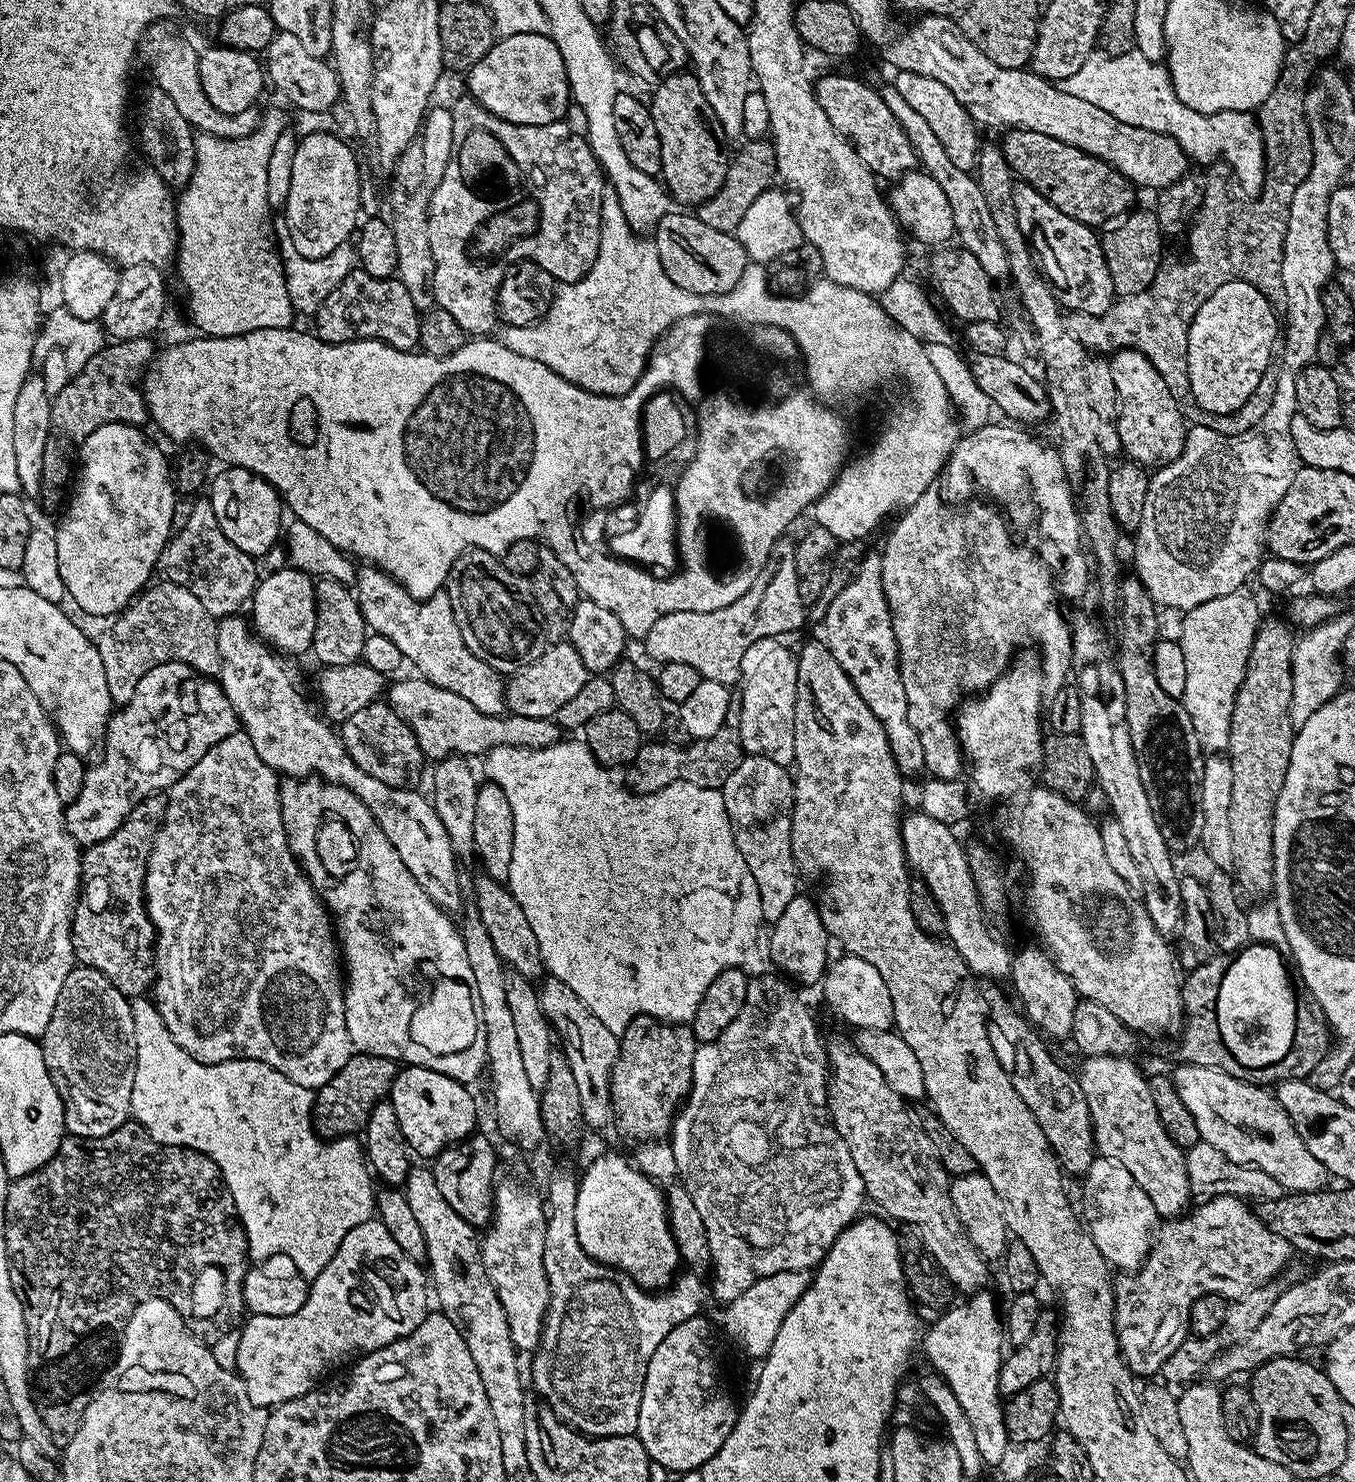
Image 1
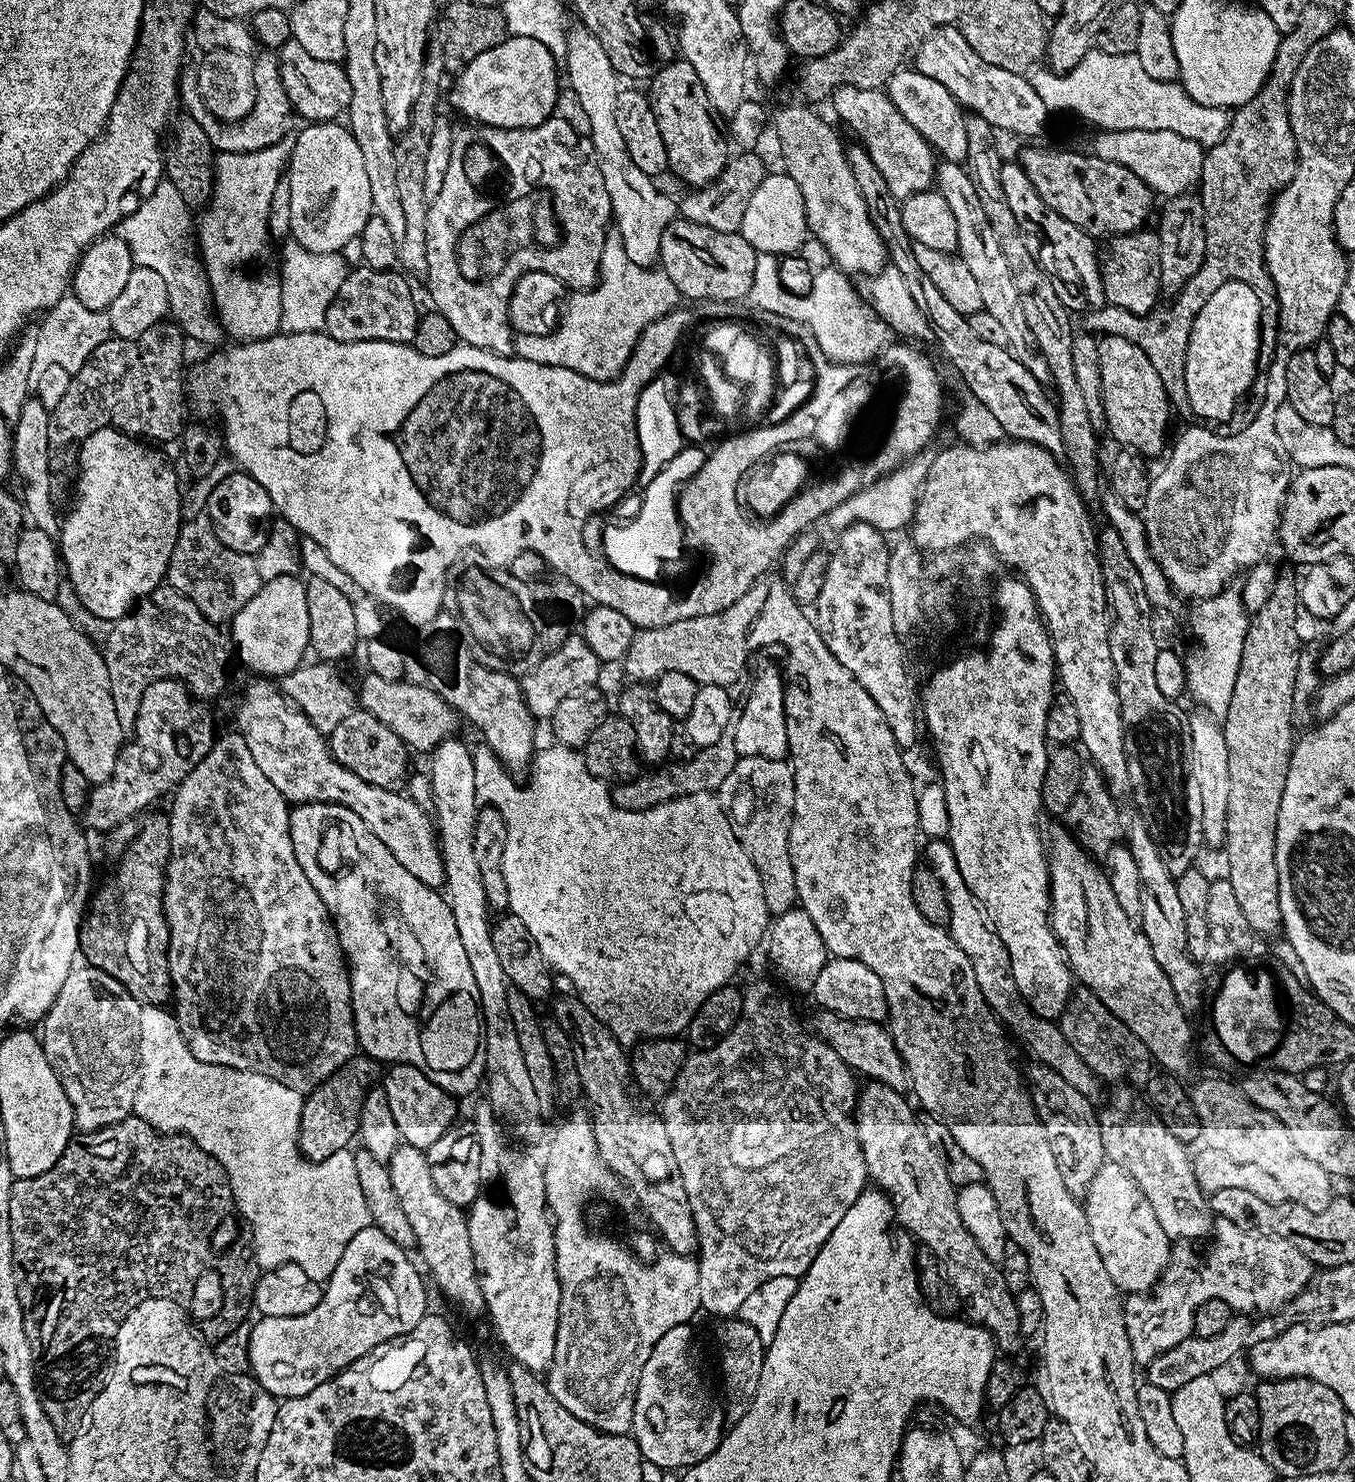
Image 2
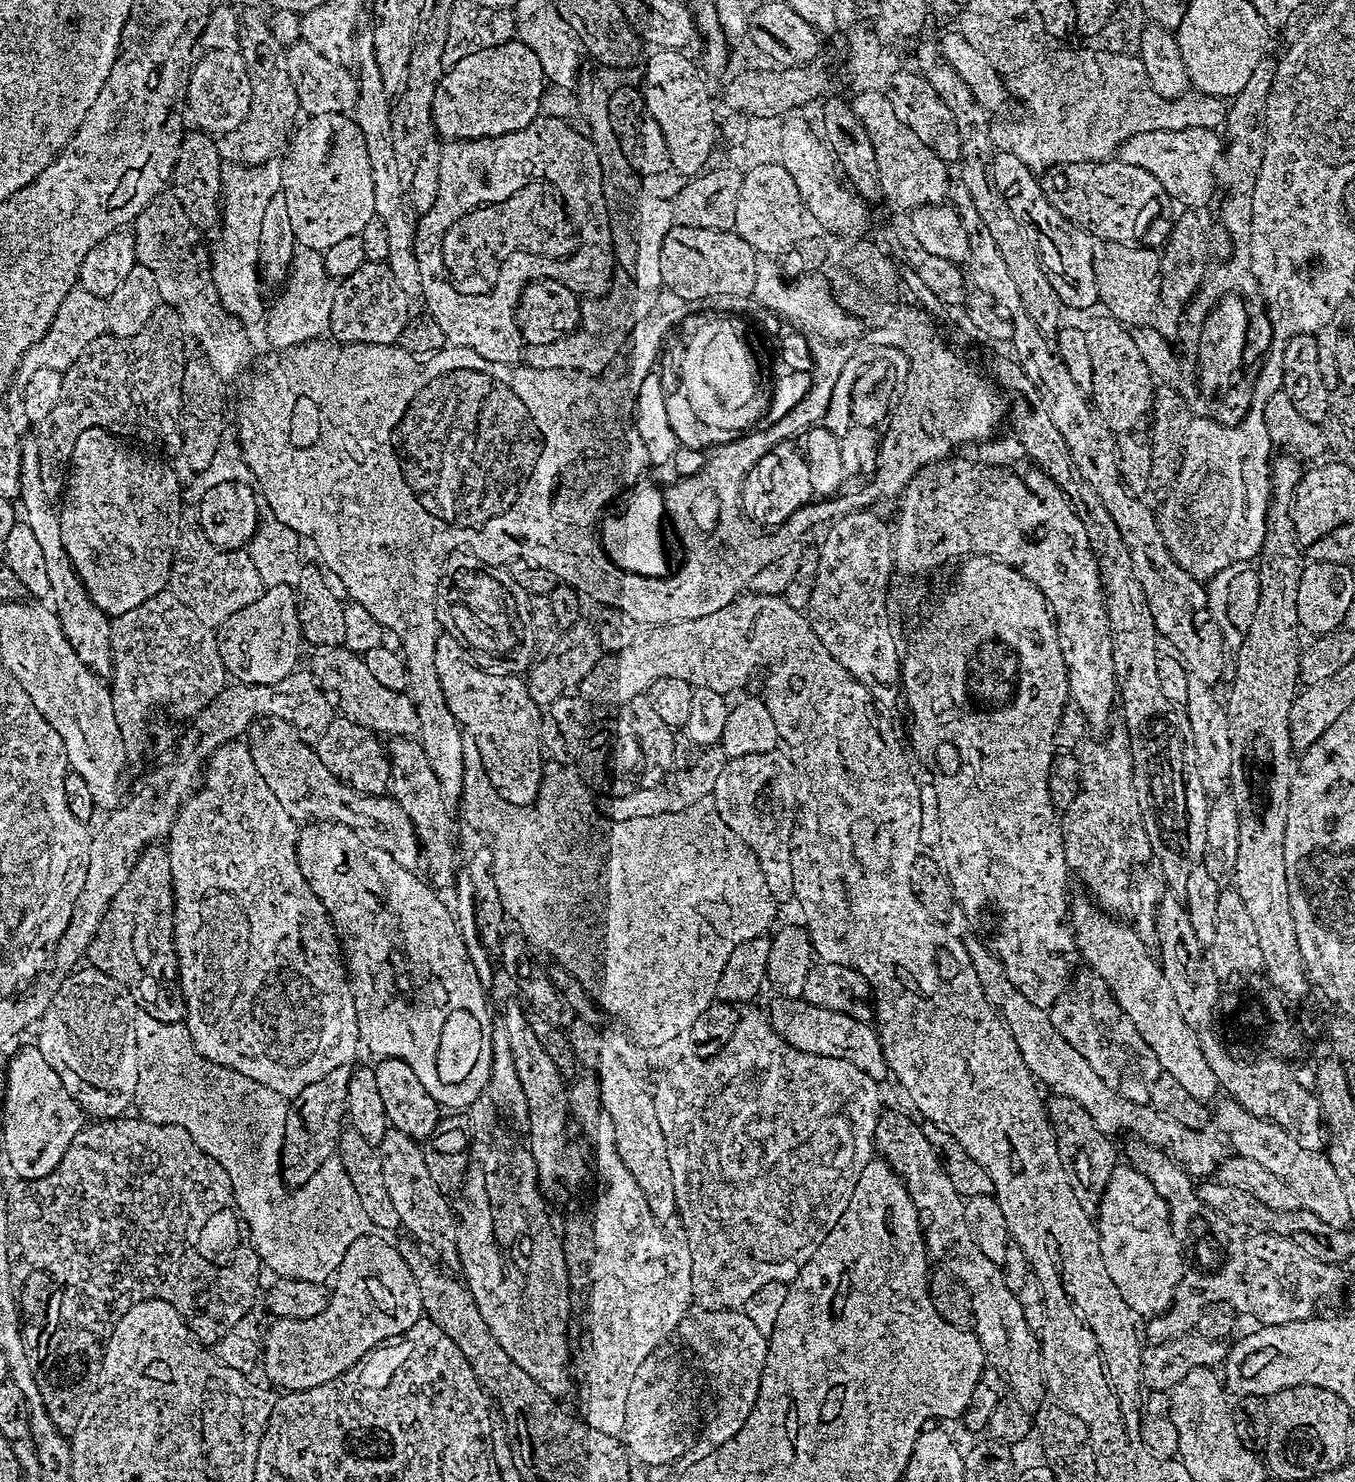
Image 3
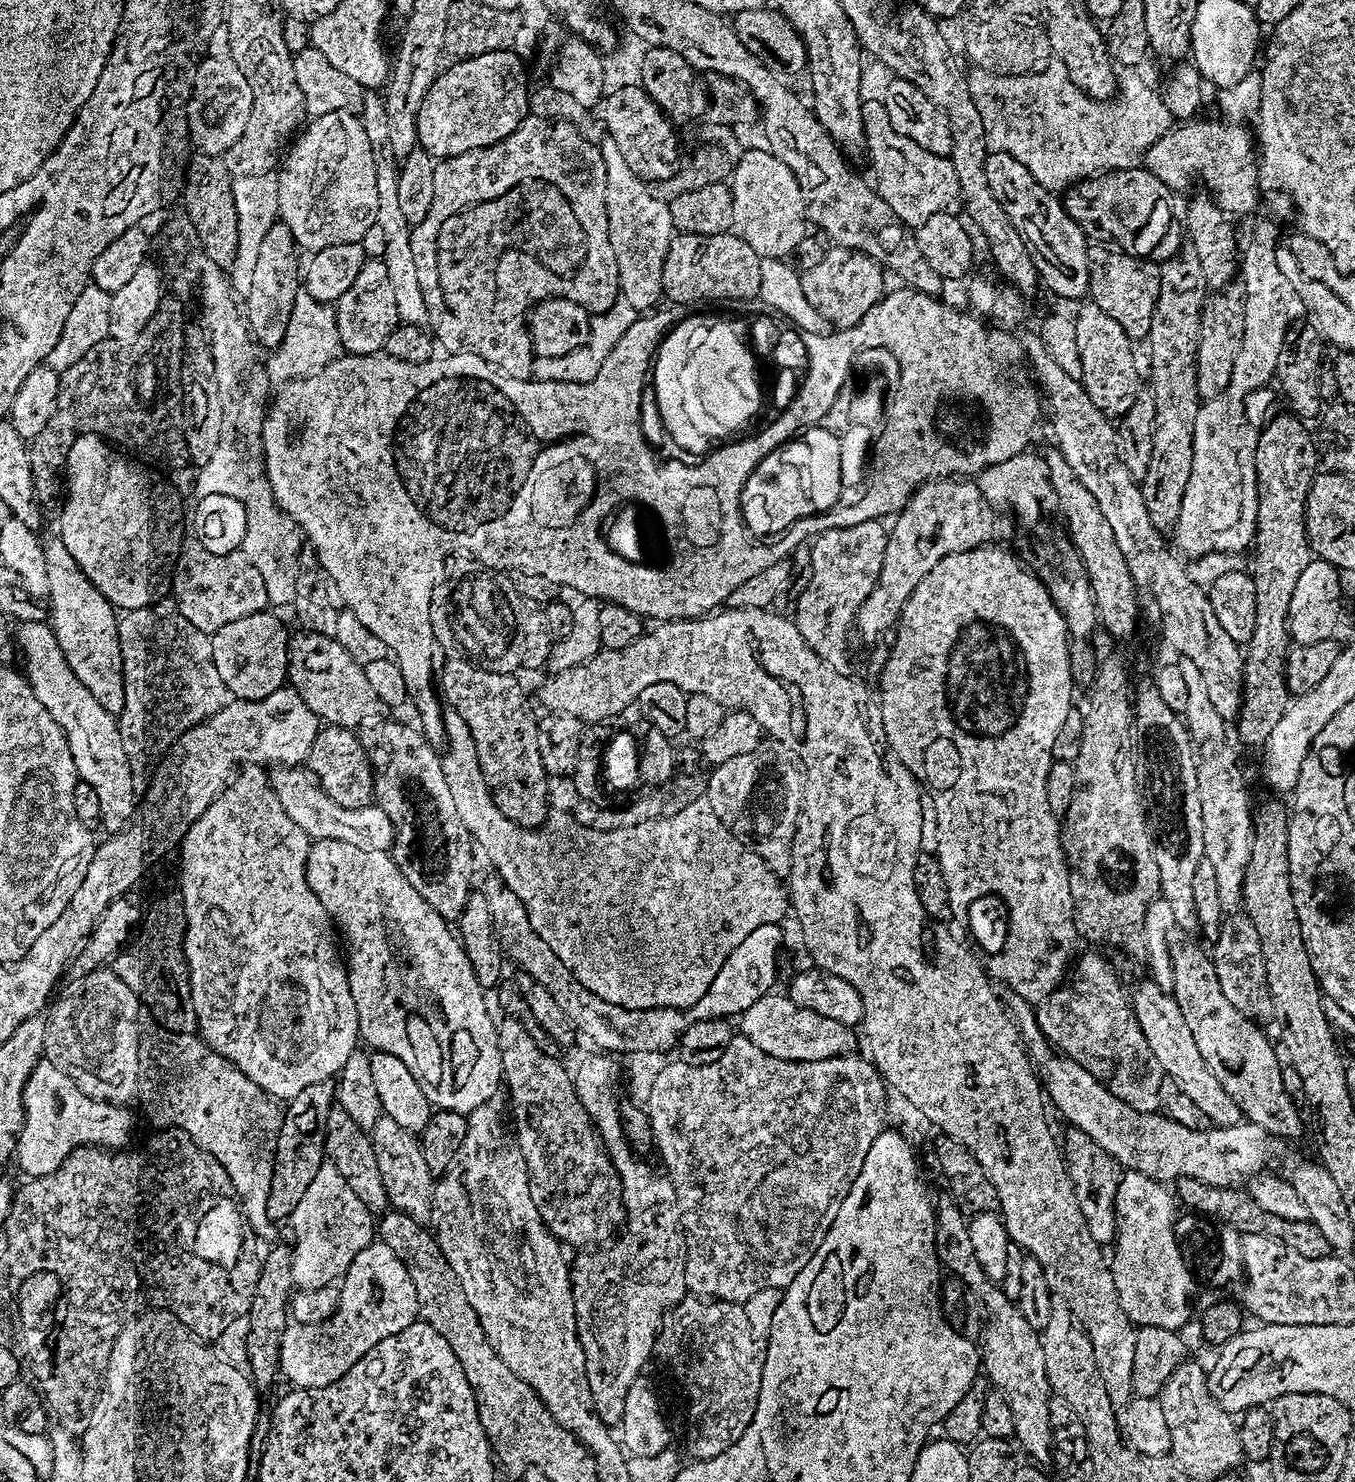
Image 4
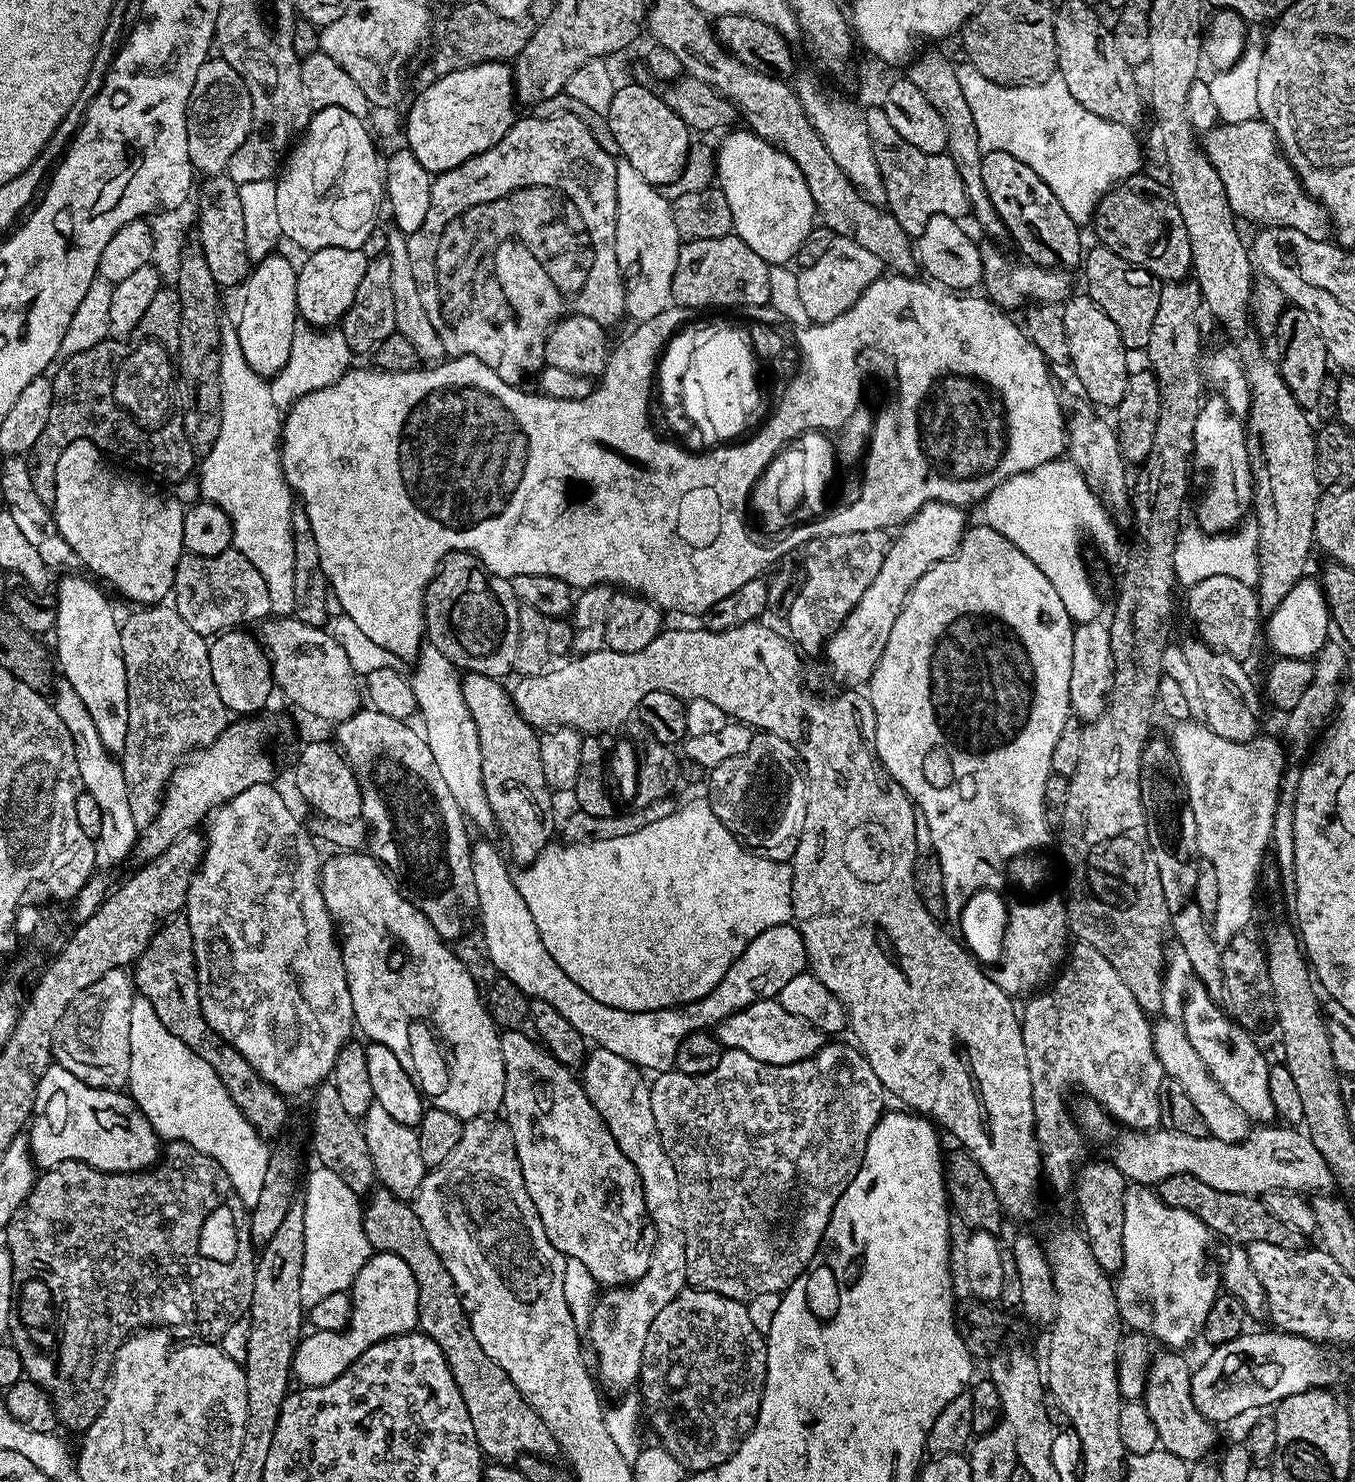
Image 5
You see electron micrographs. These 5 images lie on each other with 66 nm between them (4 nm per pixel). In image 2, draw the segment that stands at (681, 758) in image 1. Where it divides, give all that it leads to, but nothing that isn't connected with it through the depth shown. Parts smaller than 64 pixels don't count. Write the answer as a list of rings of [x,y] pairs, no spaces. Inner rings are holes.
[[[731,735],[718,738],[710,746],[693,751],[693,756],[685,764],[676,764],[672,772],[668,766],[660,766],[655,770],[644,770],[626,780],[617,783],[614,788],[614,799],[622,808],[650,808],[654,804],[663,804],[665,800],[685,795],[690,792],[715,793],[726,782],[726,774],[734,770],[738,755]]]

